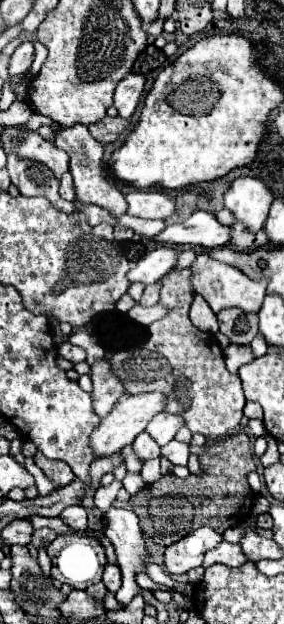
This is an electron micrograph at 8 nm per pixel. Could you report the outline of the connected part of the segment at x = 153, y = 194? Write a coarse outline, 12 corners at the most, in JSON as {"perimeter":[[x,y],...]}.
{"perimeter":[[157,190],[125,196],[127,214],[167,220],[175,202]]}

